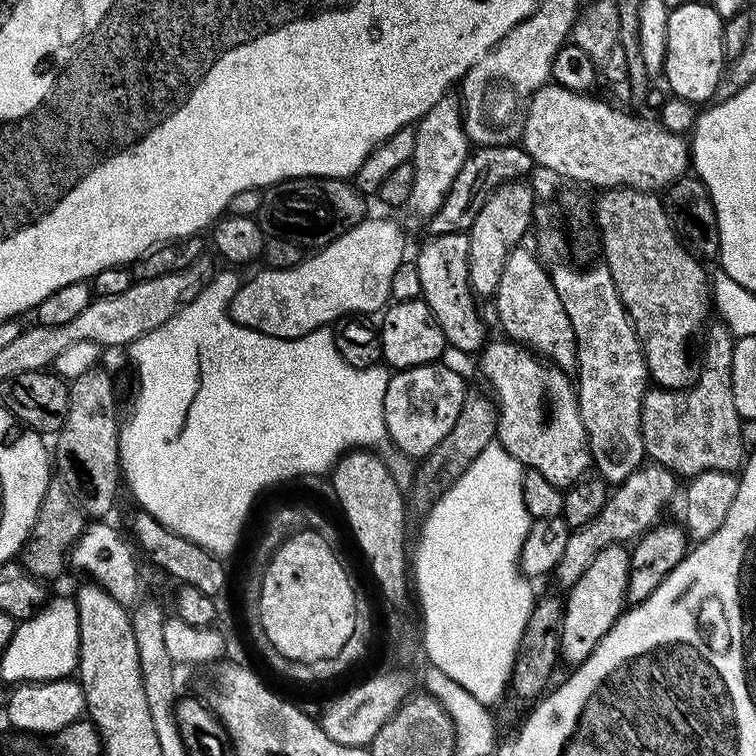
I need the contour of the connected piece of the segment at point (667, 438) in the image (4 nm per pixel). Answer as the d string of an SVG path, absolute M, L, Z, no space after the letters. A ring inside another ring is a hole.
M716 322L716 325L714 324L715 323L713 323L706 332L707 340L702 348L702 367L700 370L700 377L696 379L696 382L691 384L689 388L649 387L648 393L644 395L644 401L642 402L642 442L644 443L647 459L661 464L664 468L669 468L670 471L676 473L677 477L680 478L691 478L703 472L736 472L746 459L746 445L743 442L743 434L741 432L742 419L738 410L735 409L734 386L732 385L731 358L734 340L727 326L722 322Z

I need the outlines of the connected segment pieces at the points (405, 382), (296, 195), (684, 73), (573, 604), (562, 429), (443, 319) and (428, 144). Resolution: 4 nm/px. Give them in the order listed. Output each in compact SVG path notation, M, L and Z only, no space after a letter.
M444 362L393 371L388 377L384 399L388 440L396 443L397 450L404 456L429 456L434 446L454 430L458 410L462 410L465 398L463 378L454 369L447 368Z
M297 176L294 180L282 180L279 184L263 189L262 206L254 217L265 237L282 238L286 242L294 242L301 250L319 250L334 238L346 234L354 226L358 226L366 218L364 200L361 189L355 183L344 178L331 176Z
M685 2L669 11L662 79L668 83L668 92L673 97L688 100L695 106L707 105L713 99L711 96L719 90L720 80L722 84L726 76L726 57L722 50L723 29L724 21L711 3Z
M623 544L606 546L606 550L600 551L594 557L594 562L590 562L586 574L582 574L582 578L578 578L578 582L574 582L574 586L567 589L566 599L564 600L564 621L560 635L560 655L565 661L569 660L569 665L575 666L582 663L596 649L598 642L602 642L604 635L612 629L616 619L625 611L628 599L626 586L630 578L630 558L628 554L629 549Z
M507 338L499 339L493 344L491 341L478 356L480 372L484 375L485 382L492 387L491 395L496 406L496 440L500 447L506 449L519 464L524 465L525 468L538 470L538 474L550 478L554 486L567 490L573 484L585 479L592 463L573 381L570 378L568 380L569 375L565 369L558 368L547 359L537 356L532 349Z
M463 232L454 234L442 234L441 236L432 236L424 244L424 249L417 256L414 256L414 263L418 266L418 275L422 282L420 291L422 299L430 306L438 326L442 326L442 334L449 345L452 344L460 352L479 353L485 347L484 340L484 320L480 317L480 312L476 309L478 297L472 291L468 278L468 251L470 242L467 235Z
M445 94L422 119L414 125L416 137L410 145L410 163L414 170L414 182L410 186L406 212L416 220L427 222L442 206L450 186L454 186L454 178L458 178L458 170L462 170L462 162L466 162L470 151L470 141L464 129L464 113L459 99L452 94Z

